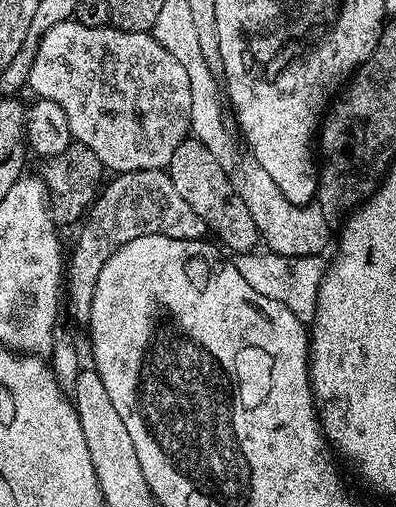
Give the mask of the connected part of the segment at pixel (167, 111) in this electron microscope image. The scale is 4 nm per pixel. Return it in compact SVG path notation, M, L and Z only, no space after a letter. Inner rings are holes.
M74 18L66 19L58 25L53 25L39 39L35 51L34 63L30 69L28 88L35 91L38 98L51 100L64 110L68 117L69 129L72 138L97 154L106 170L113 173L144 171L145 169L162 170L170 163L173 153L177 151L179 144L183 143L190 134L191 118L190 106L195 101L190 92L189 77L173 54L169 53L158 38L146 31L125 31L117 27L106 25L99 28L89 28Z

